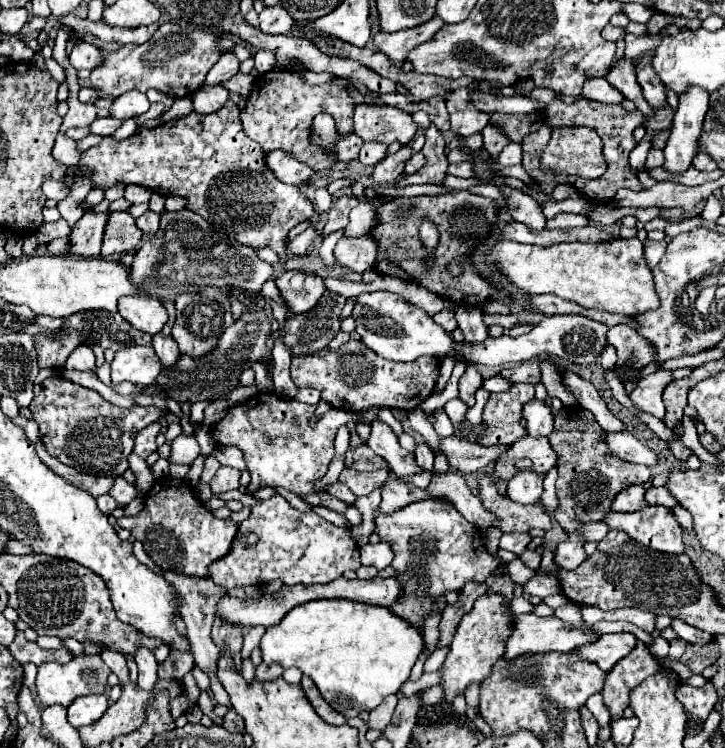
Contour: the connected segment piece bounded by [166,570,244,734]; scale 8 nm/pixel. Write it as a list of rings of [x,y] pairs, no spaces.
[[[166,572],[166,582],[174,588],[176,592],[176,600],[178,600],[178,612],[182,614],[184,622],[186,622],[186,628],[188,628],[188,640],[190,640],[190,650],[194,654],[194,660],[196,660],[196,666],[210,678],[210,690],[214,694],[214,700],[218,704],[224,704],[228,706],[228,712],[222,720],[222,726],[230,732],[244,732],[244,722],[242,722],[242,716],[238,716],[234,712],[234,708],[230,706],[228,702],[228,694],[226,690],[222,688],[216,672],[218,672],[218,658],[220,658],[220,650],[214,646],[212,638],[210,638],[210,628],[212,628],[212,622],[214,622],[214,606],[218,602],[218,598],[222,598],[222,594],[226,594],[226,590],[218,590],[218,586],[214,586],[214,582],[210,582],[208,578],[192,578],[192,576],[186,576],[186,574],[176,574],[176,572]]]

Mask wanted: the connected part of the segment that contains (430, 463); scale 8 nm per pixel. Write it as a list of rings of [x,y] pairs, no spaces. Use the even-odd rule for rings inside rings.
[[[418,444],[416,450],[414,450],[414,456],[416,456],[416,464],[422,470],[426,470],[426,472],[432,472],[434,470],[434,452],[430,450],[430,446]]]

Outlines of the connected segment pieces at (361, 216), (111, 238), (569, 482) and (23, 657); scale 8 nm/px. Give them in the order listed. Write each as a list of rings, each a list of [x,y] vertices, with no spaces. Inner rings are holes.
[[[358,204],[356,208],[352,208],[350,212],[350,222],[344,228],[344,236],[346,238],[356,238],[356,236],[368,236],[378,224],[376,212],[372,210],[370,204]]]
[[[110,212],[100,256],[108,258],[112,254],[130,252],[140,244],[140,240],[142,240],[142,230],[138,230],[134,218],[128,212]]]
[[[566,406],[554,414],[554,430],[548,436],[550,446],[558,454],[558,480],[556,480],[556,494],[560,506],[554,514],[558,524],[570,534],[568,540],[558,544],[554,552],[554,564],[560,570],[574,570],[580,562],[584,562],[586,554],[582,550],[584,538],[574,536],[574,530],[582,522],[600,522],[602,514],[610,512],[610,502],[618,490],[630,484],[644,484],[650,480],[650,468],[644,464],[632,464],[612,456],[606,444],[600,442],[602,428],[598,426],[594,414],[582,410],[578,406]]]
[[[18,630],[14,642],[8,648],[12,652],[12,656],[20,662],[20,664],[42,664],[42,662],[68,662],[70,656],[66,654],[66,650],[42,650],[36,642],[28,642],[24,638],[24,634]]]

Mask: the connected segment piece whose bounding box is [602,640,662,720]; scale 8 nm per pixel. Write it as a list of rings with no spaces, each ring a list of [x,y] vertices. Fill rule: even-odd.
[[[636,640],[636,646],[628,656],[624,656],[620,662],[614,664],[614,668],[608,672],[602,696],[604,704],[610,710],[612,720],[622,718],[622,712],[630,704],[630,690],[642,682],[642,678],[648,678],[650,674],[656,674],[662,670],[658,660],[648,652],[648,648]]]

